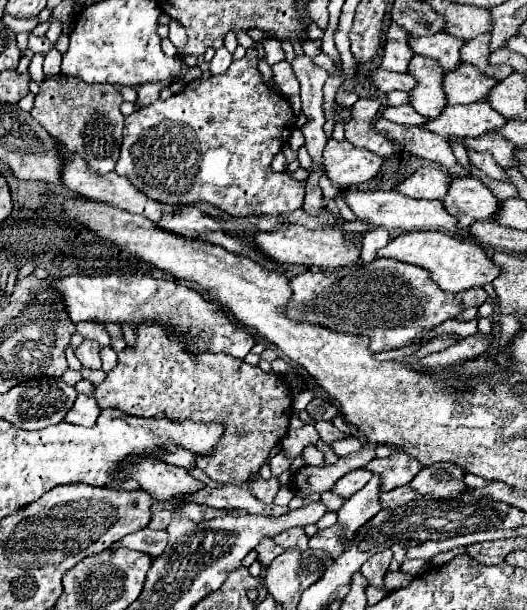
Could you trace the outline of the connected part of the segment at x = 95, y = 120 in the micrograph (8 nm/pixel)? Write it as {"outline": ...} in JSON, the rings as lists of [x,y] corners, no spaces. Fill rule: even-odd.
{"outline":[[[57,74],[41,84],[41,92],[35,96],[35,108],[31,116],[53,134],[69,152],[79,154],[89,168],[107,174],[115,170],[121,148],[121,132],[125,116],[119,112],[123,98],[117,86],[111,84],[85,84],[77,76]]]}

